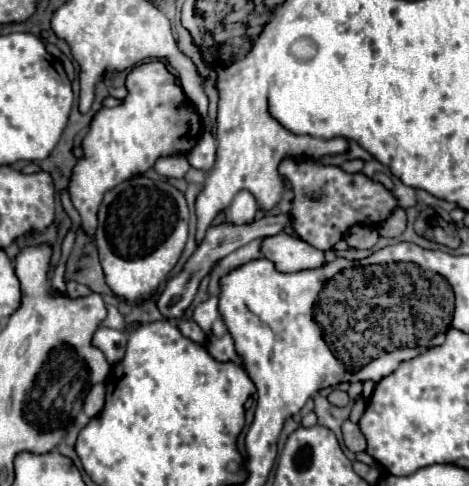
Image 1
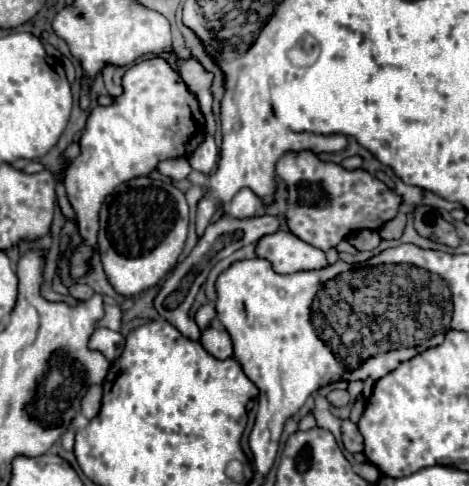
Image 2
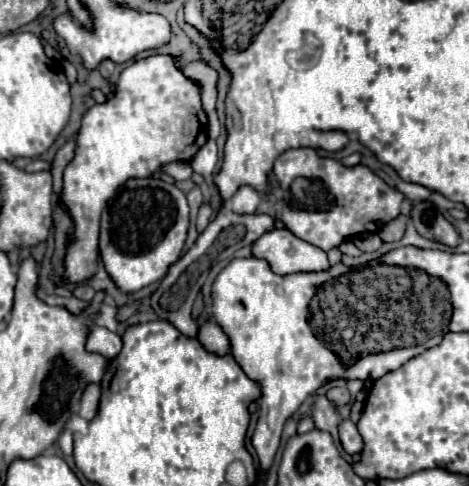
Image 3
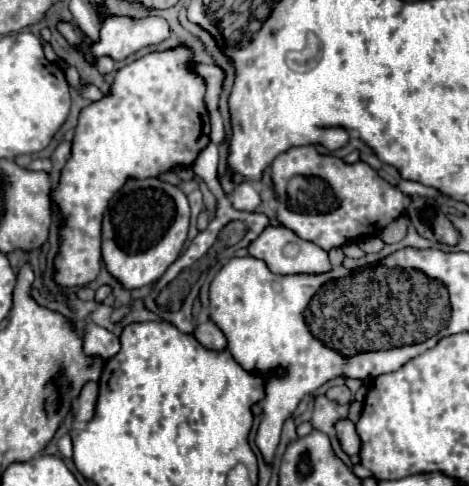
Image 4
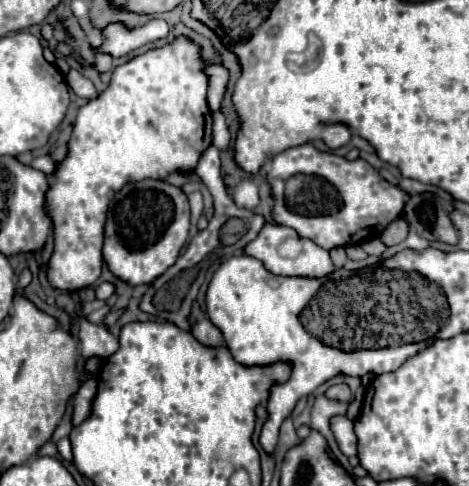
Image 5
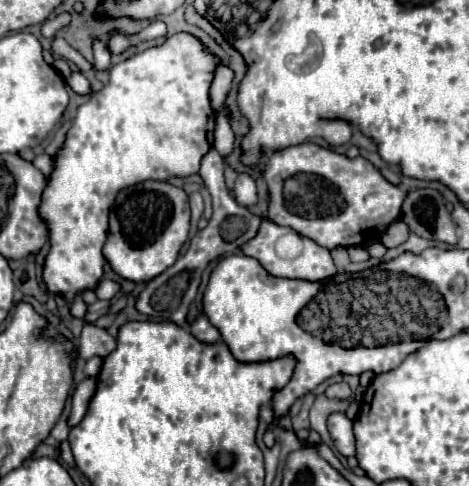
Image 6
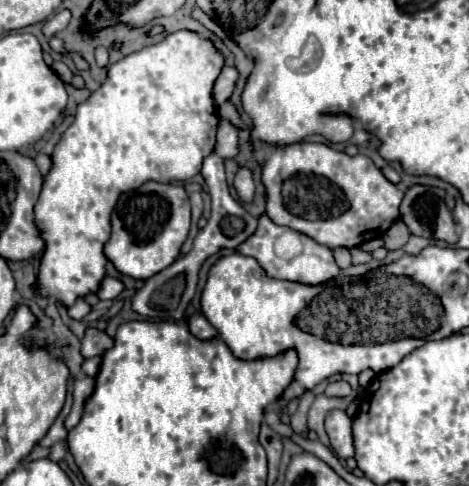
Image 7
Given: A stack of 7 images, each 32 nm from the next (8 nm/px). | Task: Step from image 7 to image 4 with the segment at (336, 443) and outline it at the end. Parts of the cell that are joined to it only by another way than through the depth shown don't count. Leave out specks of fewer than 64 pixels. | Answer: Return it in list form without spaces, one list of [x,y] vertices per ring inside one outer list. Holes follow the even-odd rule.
[[[340,418],[340,420],[336,420],[334,428],[336,428],[336,436],[338,436],[338,442],[340,442],[342,450],[348,456],[358,454],[358,450],[360,450],[360,438],[356,434],[354,422],[350,422],[348,418]]]

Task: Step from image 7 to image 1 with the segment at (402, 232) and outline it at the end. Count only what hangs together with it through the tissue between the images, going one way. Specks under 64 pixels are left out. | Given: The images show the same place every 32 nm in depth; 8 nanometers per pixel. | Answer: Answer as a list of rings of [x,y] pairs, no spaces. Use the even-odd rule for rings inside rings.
[[[398,208],[384,224],[378,226],[380,236],[384,238],[398,238],[406,228],[406,212],[402,208]]]

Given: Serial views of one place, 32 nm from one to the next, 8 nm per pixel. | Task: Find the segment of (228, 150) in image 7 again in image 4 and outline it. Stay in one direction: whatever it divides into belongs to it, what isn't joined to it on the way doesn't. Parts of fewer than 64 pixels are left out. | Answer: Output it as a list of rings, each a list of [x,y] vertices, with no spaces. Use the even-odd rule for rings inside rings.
[[[220,112],[210,114],[210,120],[212,120],[210,140],[212,140],[214,144],[222,144],[222,142],[224,142],[224,138],[226,138],[226,130],[224,130],[224,124],[222,124],[222,116],[220,116]]]

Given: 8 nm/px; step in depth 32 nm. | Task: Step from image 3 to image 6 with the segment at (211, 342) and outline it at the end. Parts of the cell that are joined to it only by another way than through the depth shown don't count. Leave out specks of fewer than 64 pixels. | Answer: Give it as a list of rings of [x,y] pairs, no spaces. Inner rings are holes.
[[[198,316],[192,324],[190,324],[190,332],[200,340],[200,342],[212,342],[212,340],[220,340],[220,332],[208,322],[206,316]]]

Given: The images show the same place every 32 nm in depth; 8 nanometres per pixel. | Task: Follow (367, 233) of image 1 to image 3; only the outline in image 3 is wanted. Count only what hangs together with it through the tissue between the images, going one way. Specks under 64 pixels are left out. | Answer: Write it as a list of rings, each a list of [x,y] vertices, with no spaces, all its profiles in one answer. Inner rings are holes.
[[[362,234],[352,240],[362,252],[376,252],[382,246],[382,240],[378,234]]]

